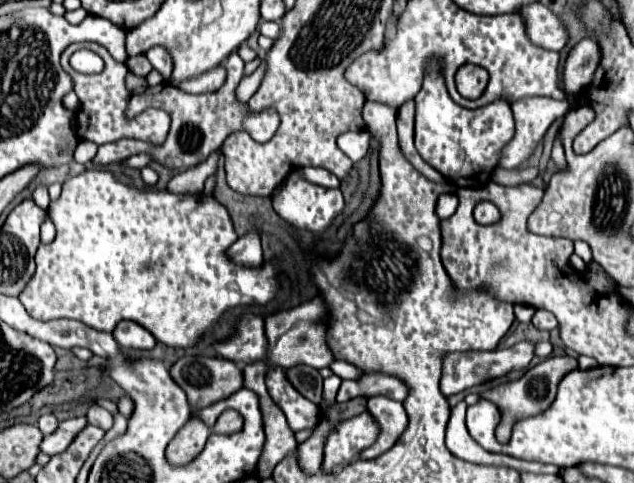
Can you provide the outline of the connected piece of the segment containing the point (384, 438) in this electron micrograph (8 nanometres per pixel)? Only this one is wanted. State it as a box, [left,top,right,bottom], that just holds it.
[359,396,409,458]

